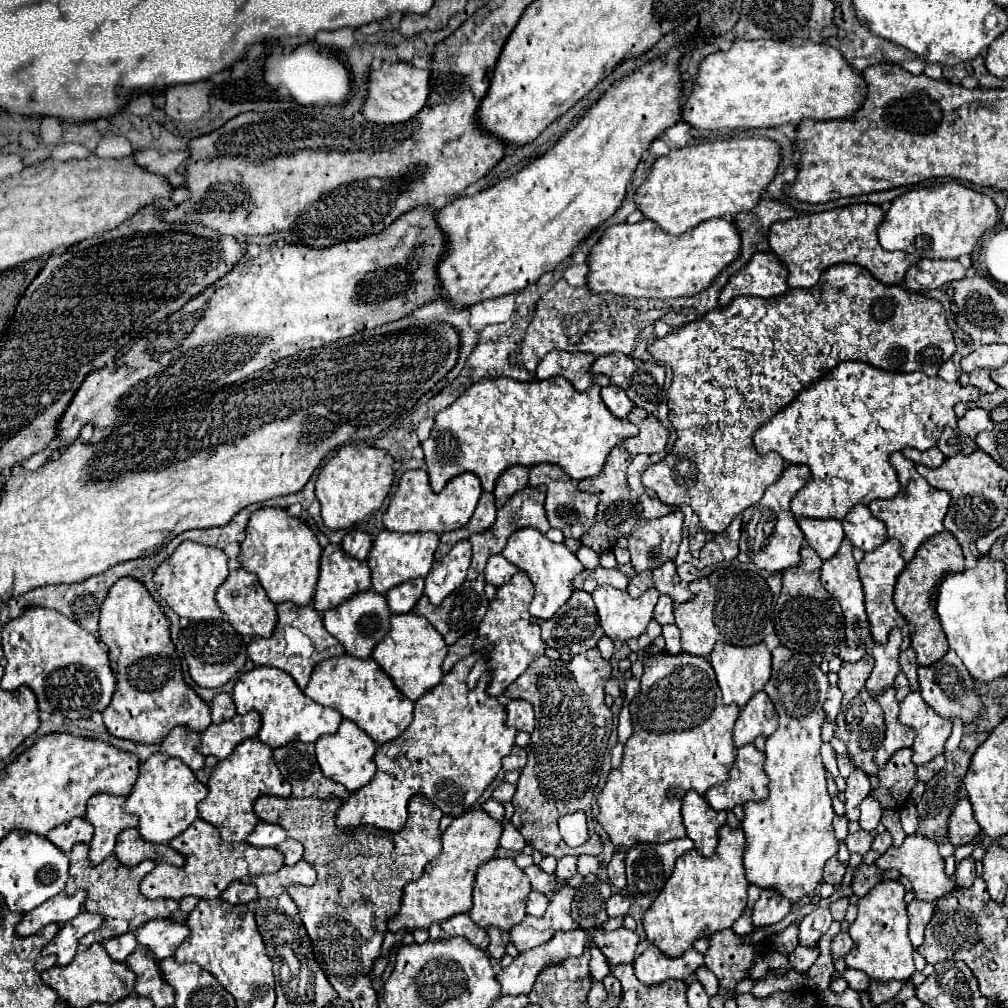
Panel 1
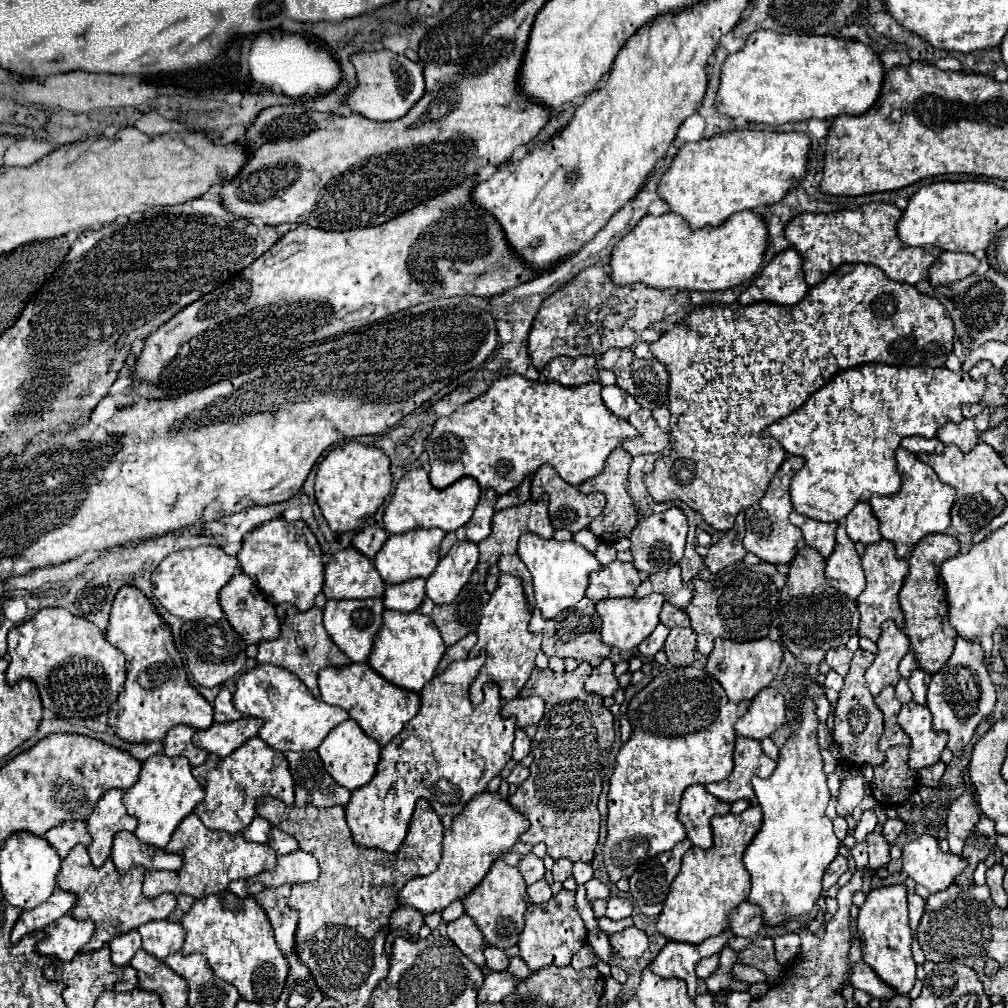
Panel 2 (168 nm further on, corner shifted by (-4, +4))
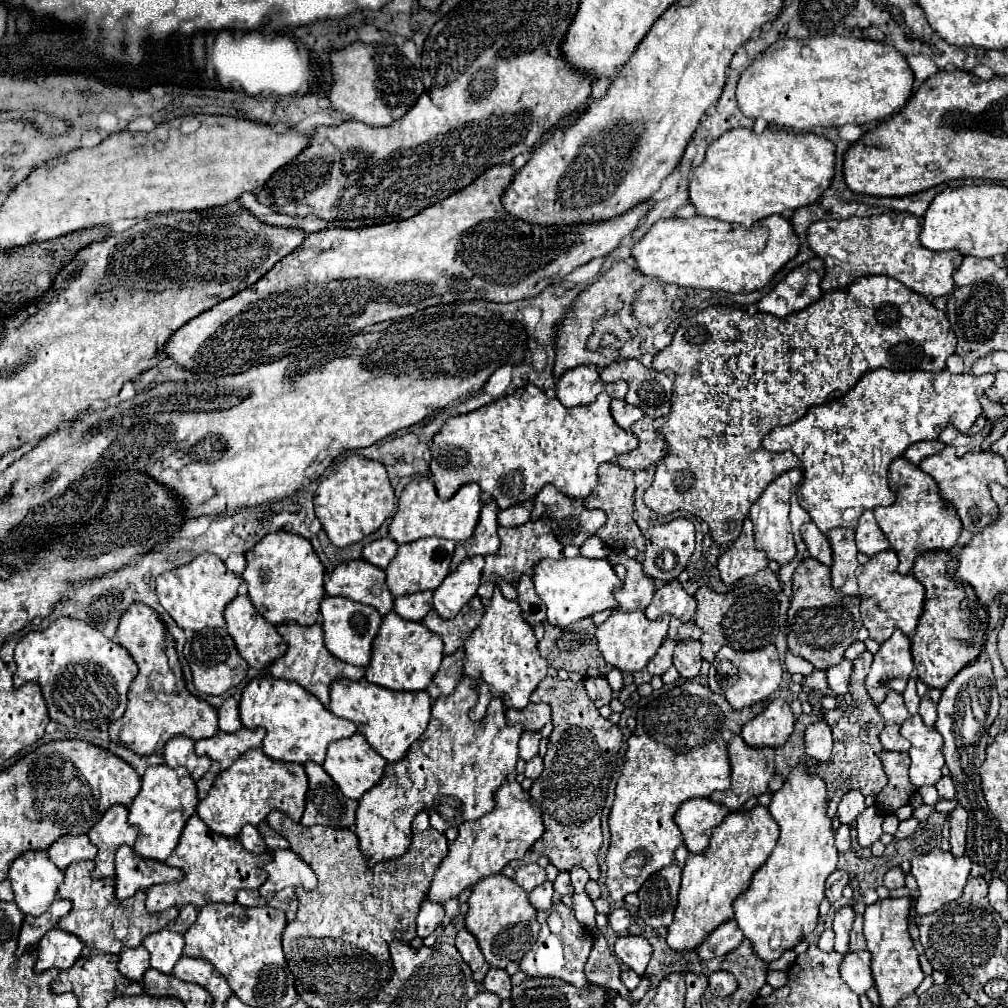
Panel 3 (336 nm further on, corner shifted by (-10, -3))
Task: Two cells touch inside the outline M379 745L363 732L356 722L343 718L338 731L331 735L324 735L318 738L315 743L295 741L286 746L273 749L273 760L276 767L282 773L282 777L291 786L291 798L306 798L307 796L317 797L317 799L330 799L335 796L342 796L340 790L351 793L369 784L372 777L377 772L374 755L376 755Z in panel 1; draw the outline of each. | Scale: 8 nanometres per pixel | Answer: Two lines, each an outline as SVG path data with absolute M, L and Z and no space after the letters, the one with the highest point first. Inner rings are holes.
M343 718L338 731L331 735L324 735L315 742L315 756L324 776L333 782L343 785L346 792L355 792L369 784L377 772L374 755L379 745L363 732L356 722Z
M295 741L286 746L273 749L273 760L276 767L282 773L282 777L291 786L291 798L306 798L307 796L317 797L317 799L330 799L335 796L342 796L340 790L344 792L343 785L333 782L332 779L324 776L315 756L315 743Z

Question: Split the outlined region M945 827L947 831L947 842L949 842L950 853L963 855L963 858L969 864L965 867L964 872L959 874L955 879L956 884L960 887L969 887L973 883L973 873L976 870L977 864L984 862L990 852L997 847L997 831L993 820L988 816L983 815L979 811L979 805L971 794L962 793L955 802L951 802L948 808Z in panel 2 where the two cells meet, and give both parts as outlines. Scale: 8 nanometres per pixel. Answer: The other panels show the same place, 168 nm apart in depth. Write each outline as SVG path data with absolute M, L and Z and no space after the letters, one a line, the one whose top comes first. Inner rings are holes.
M962 793L951 802L945 822L950 853L962 855L964 843L978 823L979 813L979 805L971 794Z
M980 812L978 823L973 828L971 835L968 835L963 846L962 855L969 864L965 867L964 872L955 879L956 884L960 887L969 887L973 883L973 873L977 864L984 862L990 852L997 847L996 836L998 834L995 823Z

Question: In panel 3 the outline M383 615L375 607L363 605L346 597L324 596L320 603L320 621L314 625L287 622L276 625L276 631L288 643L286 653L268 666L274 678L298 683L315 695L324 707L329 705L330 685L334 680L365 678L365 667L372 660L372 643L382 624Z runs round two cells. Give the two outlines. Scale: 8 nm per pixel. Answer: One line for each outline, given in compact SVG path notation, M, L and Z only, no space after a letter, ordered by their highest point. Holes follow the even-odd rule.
M324 596L324 599L320 603L320 622L324 629L324 644L326 644L328 651L341 661L362 668L367 667L367 664L370 664L370 660L372 660L372 643L380 630L382 618L383 615L375 607L357 603L346 597Z
M320 621L314 625L298 625L294 622L279 623L275 627L278 634L286 639L288 648L282 657L274 660L268 666L268 674L274 678L298 683L299 686L306 689L306 692L315 695L315 698L323 703L324 707L329 705L330 685L334 680L346 678L360 681L365 678L365 668L341 661L328 651L324 644L324 629Z

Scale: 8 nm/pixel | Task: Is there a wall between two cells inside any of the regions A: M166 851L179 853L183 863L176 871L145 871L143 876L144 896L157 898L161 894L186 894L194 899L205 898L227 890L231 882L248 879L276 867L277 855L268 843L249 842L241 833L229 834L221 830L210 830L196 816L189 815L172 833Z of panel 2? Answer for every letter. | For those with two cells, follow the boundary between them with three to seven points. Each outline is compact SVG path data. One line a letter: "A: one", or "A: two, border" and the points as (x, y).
A: one

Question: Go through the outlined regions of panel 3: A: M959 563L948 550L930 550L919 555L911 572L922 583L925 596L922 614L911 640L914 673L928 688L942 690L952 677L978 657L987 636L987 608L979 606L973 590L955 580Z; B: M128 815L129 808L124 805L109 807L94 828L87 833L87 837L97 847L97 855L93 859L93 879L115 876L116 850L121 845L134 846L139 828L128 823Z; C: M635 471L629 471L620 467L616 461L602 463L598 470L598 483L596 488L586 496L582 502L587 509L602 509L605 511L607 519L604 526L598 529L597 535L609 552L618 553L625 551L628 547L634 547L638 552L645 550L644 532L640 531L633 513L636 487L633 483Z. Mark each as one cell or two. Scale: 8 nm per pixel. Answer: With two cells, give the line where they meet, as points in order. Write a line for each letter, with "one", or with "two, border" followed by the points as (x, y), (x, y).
A: one
B: one
C: one

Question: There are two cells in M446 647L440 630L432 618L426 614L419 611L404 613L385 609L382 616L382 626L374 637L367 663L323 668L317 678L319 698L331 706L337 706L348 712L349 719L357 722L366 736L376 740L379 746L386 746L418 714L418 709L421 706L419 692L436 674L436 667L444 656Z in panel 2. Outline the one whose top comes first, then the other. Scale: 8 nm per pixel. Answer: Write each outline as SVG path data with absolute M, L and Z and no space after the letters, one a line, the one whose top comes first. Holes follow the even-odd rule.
M385 609L382 626L374 637L367 664L388 682L404 690L419 693L436 674L436 667L444 656L446 647L440 630L426 614Z
M367 663L326 667L318 674L320 696L323 702L348 712L349 719L360 725L366 736L383 747L402 732L404 726L418 714L421 706L419 693L404 690L388 682Z

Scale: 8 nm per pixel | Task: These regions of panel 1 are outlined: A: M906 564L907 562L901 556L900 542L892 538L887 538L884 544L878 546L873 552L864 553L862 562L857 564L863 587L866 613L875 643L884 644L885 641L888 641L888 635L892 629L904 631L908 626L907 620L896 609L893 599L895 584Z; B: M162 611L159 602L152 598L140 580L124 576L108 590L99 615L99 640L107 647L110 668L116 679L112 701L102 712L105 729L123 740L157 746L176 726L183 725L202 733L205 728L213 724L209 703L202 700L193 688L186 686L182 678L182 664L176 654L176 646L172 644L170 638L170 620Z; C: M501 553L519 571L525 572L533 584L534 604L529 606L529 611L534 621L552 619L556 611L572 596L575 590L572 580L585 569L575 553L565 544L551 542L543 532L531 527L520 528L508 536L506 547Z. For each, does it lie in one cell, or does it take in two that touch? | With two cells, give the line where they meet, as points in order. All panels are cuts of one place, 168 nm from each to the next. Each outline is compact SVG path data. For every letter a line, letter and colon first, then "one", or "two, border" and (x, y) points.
A: one
B: one
C: one

